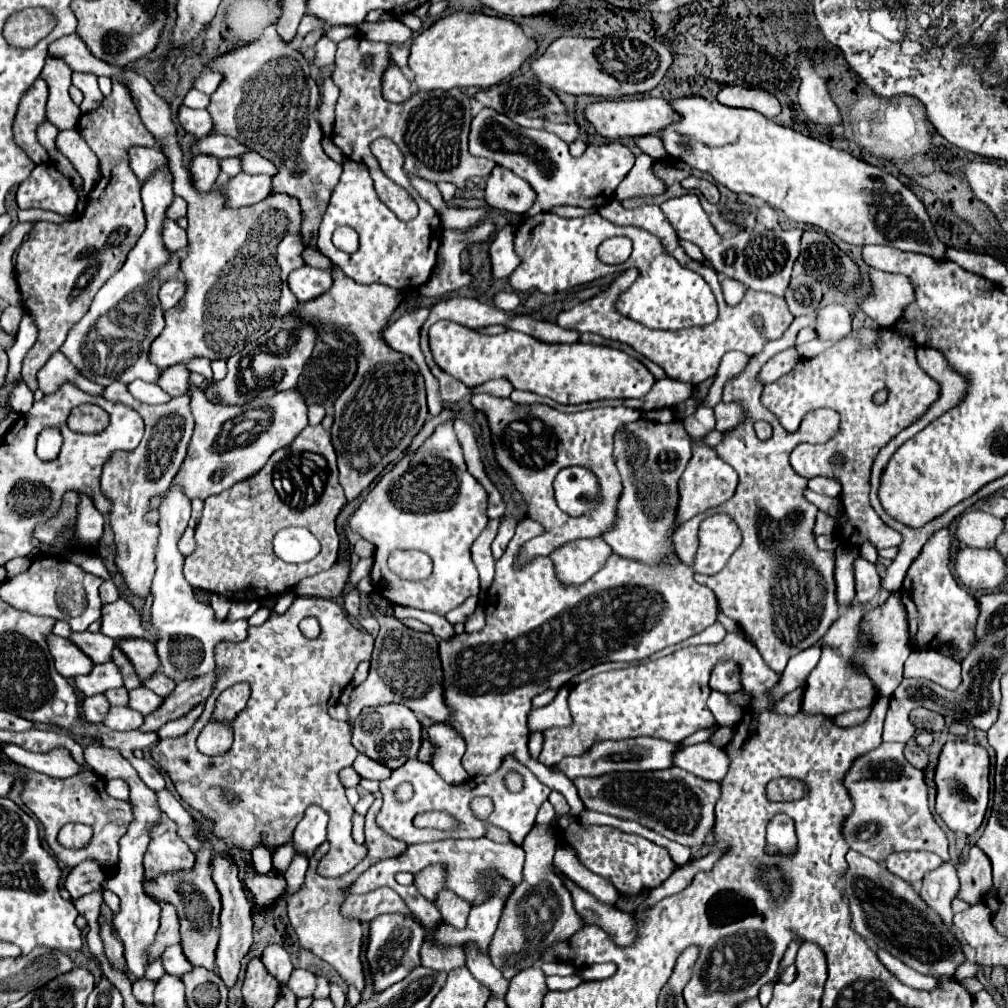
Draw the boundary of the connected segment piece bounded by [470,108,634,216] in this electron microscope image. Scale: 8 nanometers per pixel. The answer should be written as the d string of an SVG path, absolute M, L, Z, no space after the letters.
M484 108L474 120L470 130L470 152L474 156L484 156L496 164L512 170L524 178L538 194L536 204L528 216L548 212L554 206L582 206L582 208L600 208L614 198L616 186L624 180L634 164L634 154L620 142L588 146L586 152L578 158L570 156L568 144L556 134L546 130L530 130L514 124L508 116Z

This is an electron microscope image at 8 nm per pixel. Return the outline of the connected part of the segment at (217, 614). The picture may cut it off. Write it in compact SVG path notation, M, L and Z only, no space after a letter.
M214 594L210 606L212 606L212 610L214 610L214 618L216 618L216 620L226 620L226 614L228 614L228 610L230 610L230 602L228 602L226 598Z

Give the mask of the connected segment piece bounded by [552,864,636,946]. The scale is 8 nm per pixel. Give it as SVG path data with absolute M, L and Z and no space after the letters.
M552 864L552 872L556 872L556 876L560 876L564 886L570 890L574 908L578 910L578 914L584 918L586 924L596 924L600 928L606 928L606 932L612 934L618 946L628 946L634 942L636 938L634 914L620 912L612 904L600 904L600 900L596 900L590 892L584 892L580 886L572 884L572 880L568 880L554 864Z

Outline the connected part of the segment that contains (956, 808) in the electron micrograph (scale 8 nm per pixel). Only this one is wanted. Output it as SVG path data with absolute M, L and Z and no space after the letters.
M956 738L942 748L936 768L936 786L938 786L936 812L950 830L974 834L980 828L988 808L988 788L990 788L988 774L990 774L990 758L980 744L970 744L966 740Z

